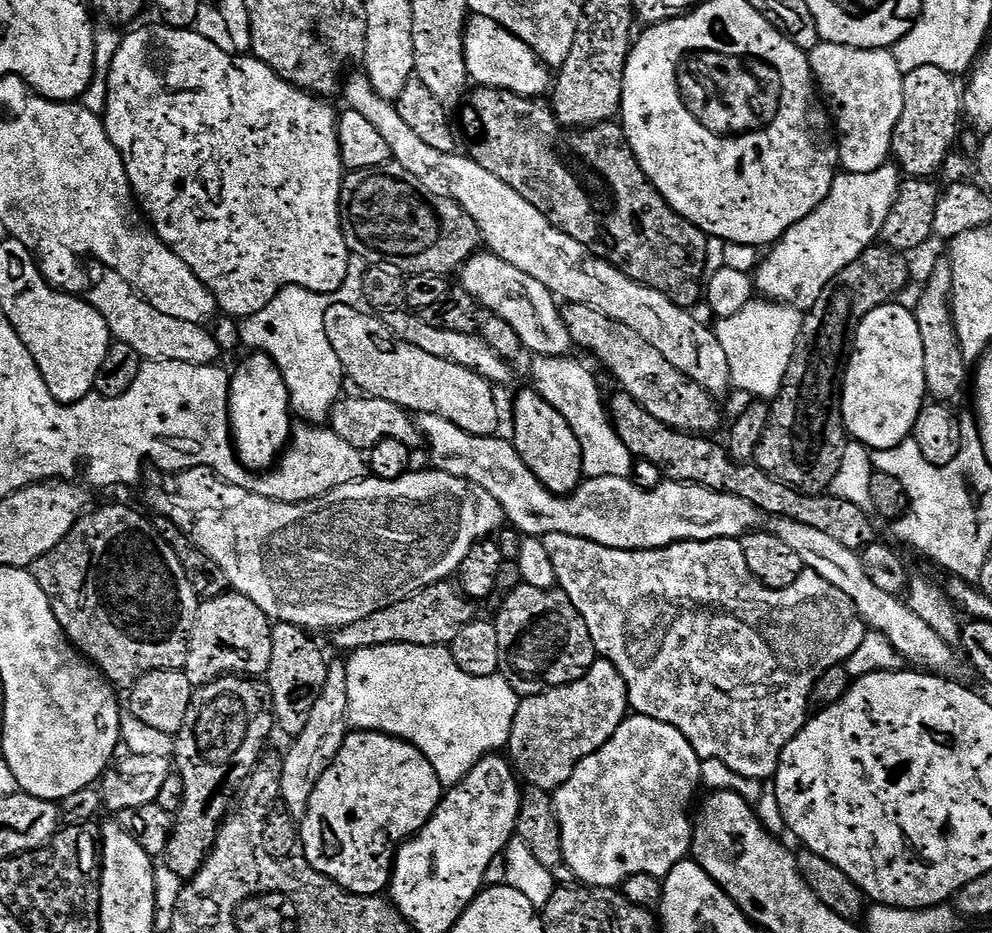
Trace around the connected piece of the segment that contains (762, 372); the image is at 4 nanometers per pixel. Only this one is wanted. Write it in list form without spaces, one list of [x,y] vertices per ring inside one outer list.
[[[756,298],[751,304],[746,305],[738,314],[725,320],[717,319],[714,331],[718,342],[722,342],[722,350],[726,350],[726,358],[730,358],[730,374],[732,383],[738,389],[749,392],[752,398],[759,398],[768,402],[776,397],[782,390],[800,331],[804,325],[804,316],[801,309],[792,308],[789,304],[778,304],[771,300]]]

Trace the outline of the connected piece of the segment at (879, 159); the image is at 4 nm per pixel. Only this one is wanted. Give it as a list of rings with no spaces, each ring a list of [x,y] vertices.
[[[821,42],[808,53],[808,64],[812,68],[819,95],[826,101],[831,119],[834,121],[835,131],[838,133],[840,168],[854,174],[870,174],[870,170],[878,170],[882,165],[889,163],[892,156],[894,130],[904,113],[906,74],[898,66],[895,55],[882,48],[855,48]]]

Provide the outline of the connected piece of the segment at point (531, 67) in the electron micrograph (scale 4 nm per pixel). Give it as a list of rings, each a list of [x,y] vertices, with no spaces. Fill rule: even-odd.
[[[473,15],[465,26],[464,56],[469,77],[481,88],[510,90],[519,96],[540,98],[554,84],[554,76],[548,65],[540,61],[538,54],[534,54],[534,50],[530,50],[522,38],[510,34],[510,30],[485,16]]]

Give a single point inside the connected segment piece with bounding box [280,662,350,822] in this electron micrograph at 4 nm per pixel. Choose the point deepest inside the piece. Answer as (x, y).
(312, 752)

